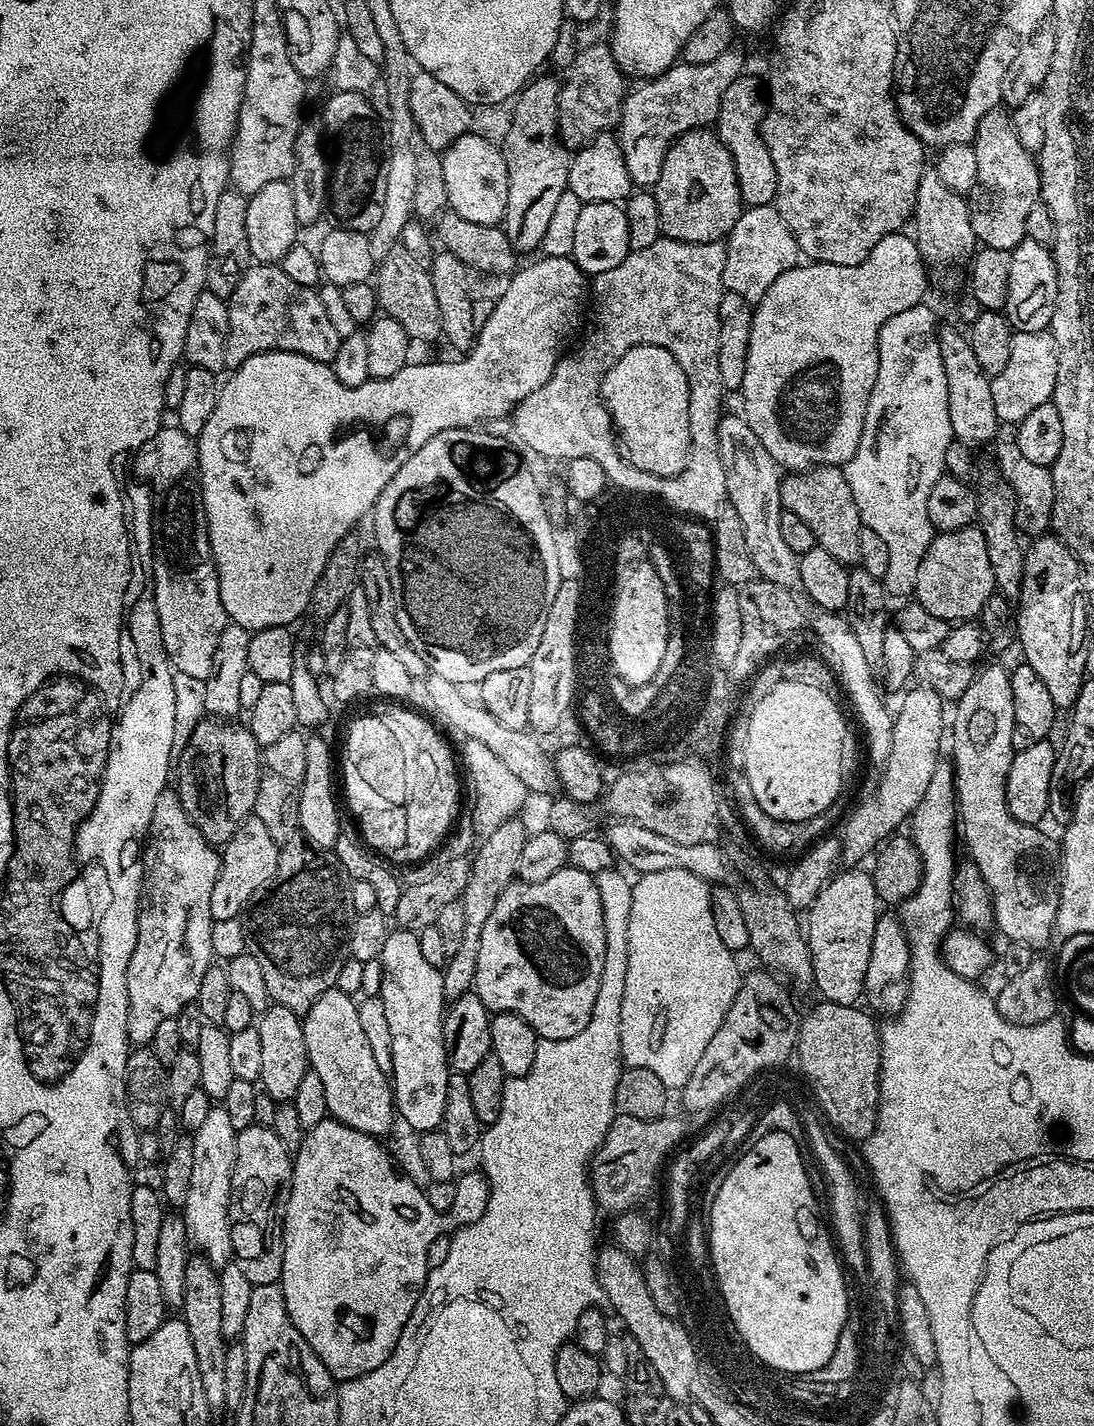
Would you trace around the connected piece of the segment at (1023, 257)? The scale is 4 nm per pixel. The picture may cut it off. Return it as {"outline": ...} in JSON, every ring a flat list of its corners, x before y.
{"outline":[[1025,238,1011,251,1010,286,1003,311,1016,332,1043,332,1051,325,1054,306,1058,302,1058,270,1056,257,1049,245]]}

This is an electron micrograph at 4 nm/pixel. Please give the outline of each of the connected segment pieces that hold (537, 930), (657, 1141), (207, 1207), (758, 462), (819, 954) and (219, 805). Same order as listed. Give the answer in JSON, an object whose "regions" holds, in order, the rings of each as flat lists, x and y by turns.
{"regions":[[[566,866,550,874,550,878,542,882,533,884,513,882,502,894,502,898,498,898,498,903,494,905,490,918,486,918,486,926,482,926,482,942,478,946,478,970,474,970,472,986,476,996,482,998,482,1006,486,1006,489,1013,513,1012,518,1014,518,1018,526,1018,526,1022,534,1026,536,1035,541,1040,574,1038,574,1034,578,1034,578,1030,582,1030,592,1017,594,1002,598,998,598,986,602,986,602,962,606,962,606,926,602,924,602,898,598,896,595,875,584,872,580,868]],[[617,1115,590,1165,592,1196,596,1199,597,1209,601,1213,619,1214,640,1206,651,1194,656,1179,659,1176,661,1179,666,1161,681,1147,677,1141,680,1133,680,1124,672,1120,643,1120]],[[213,1106,202,1126,198,1126,192,1136,194,1171,190,1174,190,1191,186,1193,182,1215,191,1247,217,1270,233,1263,228,1203,236,1157,236,1134,230,1123,230,1114,226,1114,222,1106]],[[721,415,718,426,718,450,722,454,722,466,726,469,726,490,728,491,728,504,738,510,738,519,742,521,742,530,746,533,746,550,750,550,750,558,756,567,757,577,777,583,778,586,791,590,802,589,802,570,800,569,800,557,782,542,782,514,784,503,780,493,782,469,774,458,770,458,770,450,758,442,758,434,750,430,750,426,744,420,743,415]],[[848,866,837,871,806,912,814,988,824,995,821,997,829,1004,856,1006,864,996,866,966,870,966,874,926,882,915,882,901,876,892,871,871,864,869,863,872,862,869,860,866]],[[224,718,200,720,198,726,194,726,194,734,190,734,190,742,179,749,178,763,174,768,174,791,180,795,182,810,186,810,190,822,198,826,202,838,206,838,214,846,223,846,234,834,234,830,238,830,238,826,242,826,242,822,252,815,254,798,262,775,261,745,257,744,254,734,247,726,236,723,240,722,229,722]]]}

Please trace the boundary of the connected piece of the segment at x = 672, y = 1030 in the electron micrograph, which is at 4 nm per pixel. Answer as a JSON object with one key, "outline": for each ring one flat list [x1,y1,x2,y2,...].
{"outline":[[658,870,657,872,643,873,633,883,632,893,634,903,630,906,630,954,626,958,626,994,622,996,622,1026,620,1027,620,1041,622,1042,621,1061,627,1067,650,1070,662,1078,664,1085,670,1090,683,1089,687,1078,698,1066,698,1060,710,1046,710,1038,718,1034,718,1026,726,1018,730,1006,740,989,742,971,736,965,737,957,726,946,722,946,722,938,718,938,718,930,714,926,714,914,712,913,712,888,709,881,698,878,686,870]]}

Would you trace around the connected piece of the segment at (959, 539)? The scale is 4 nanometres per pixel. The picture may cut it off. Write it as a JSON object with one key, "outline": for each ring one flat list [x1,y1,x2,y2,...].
{"outline":[[969,526,933,535,922,558,922,566,918,566,914,600,930,610,934,618,949,622,972,622,979,617,982,606,986,606,986,598,994,594,995,588,986,538,979,526]]}

